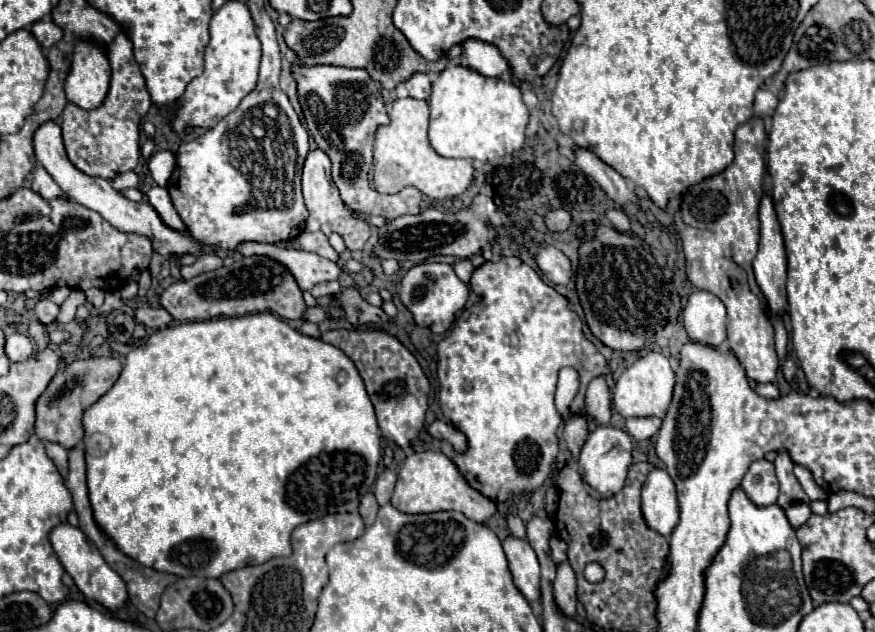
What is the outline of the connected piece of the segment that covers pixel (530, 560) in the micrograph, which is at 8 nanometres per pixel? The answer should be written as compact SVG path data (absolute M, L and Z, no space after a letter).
M507 536L503 540L503 550L507 554L515 586L529 602L539 600L539 560L535 558L535 550L531 550L531 544L523 538Z

